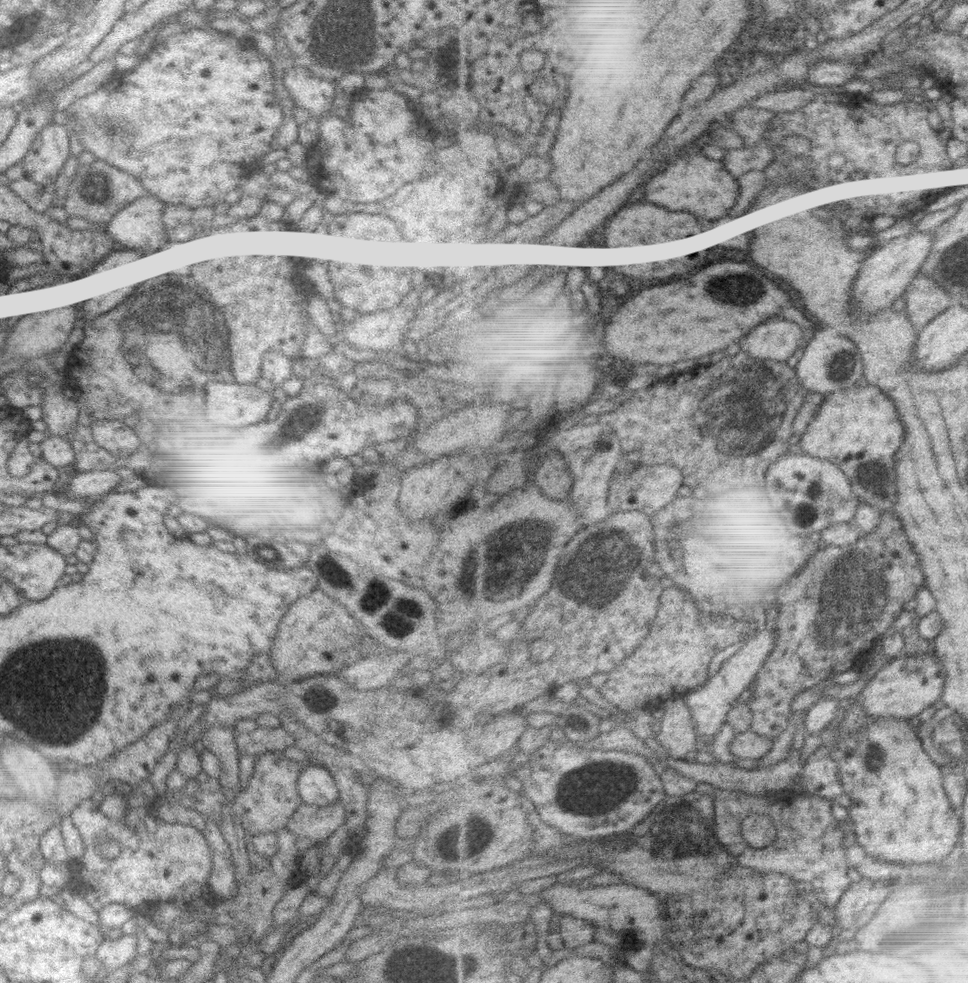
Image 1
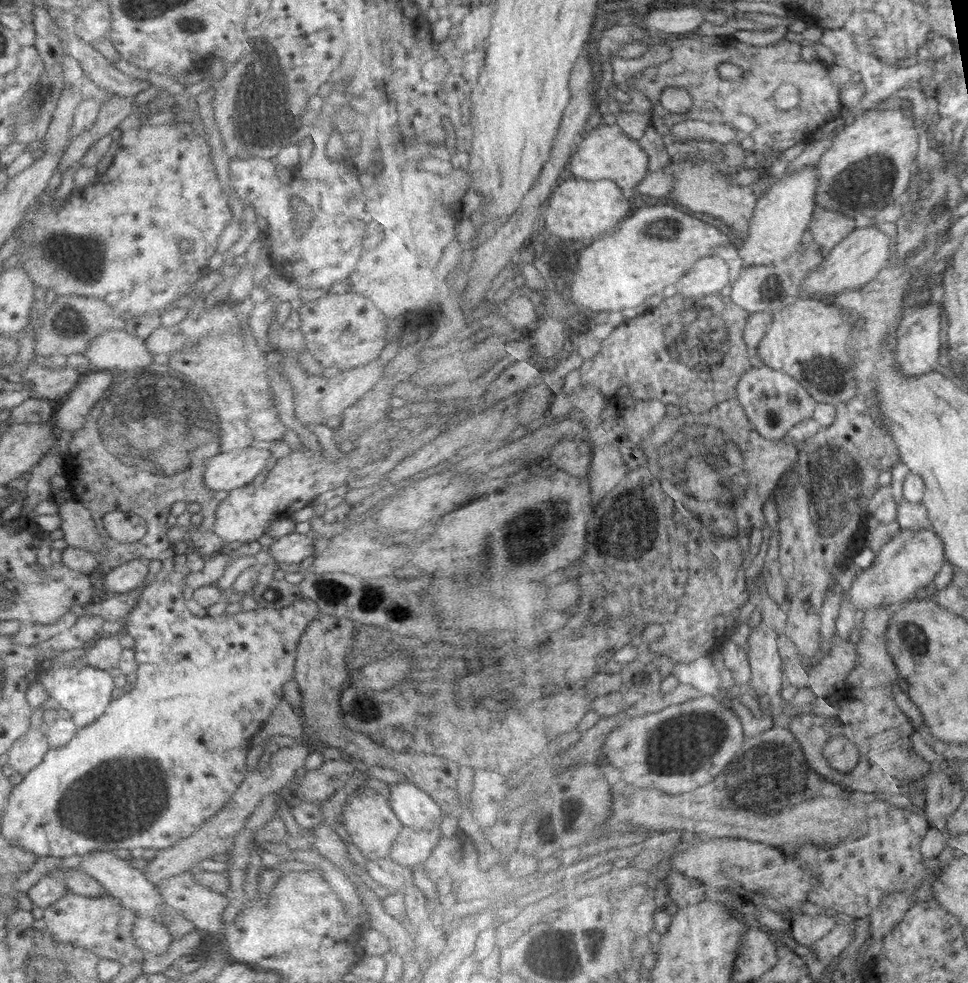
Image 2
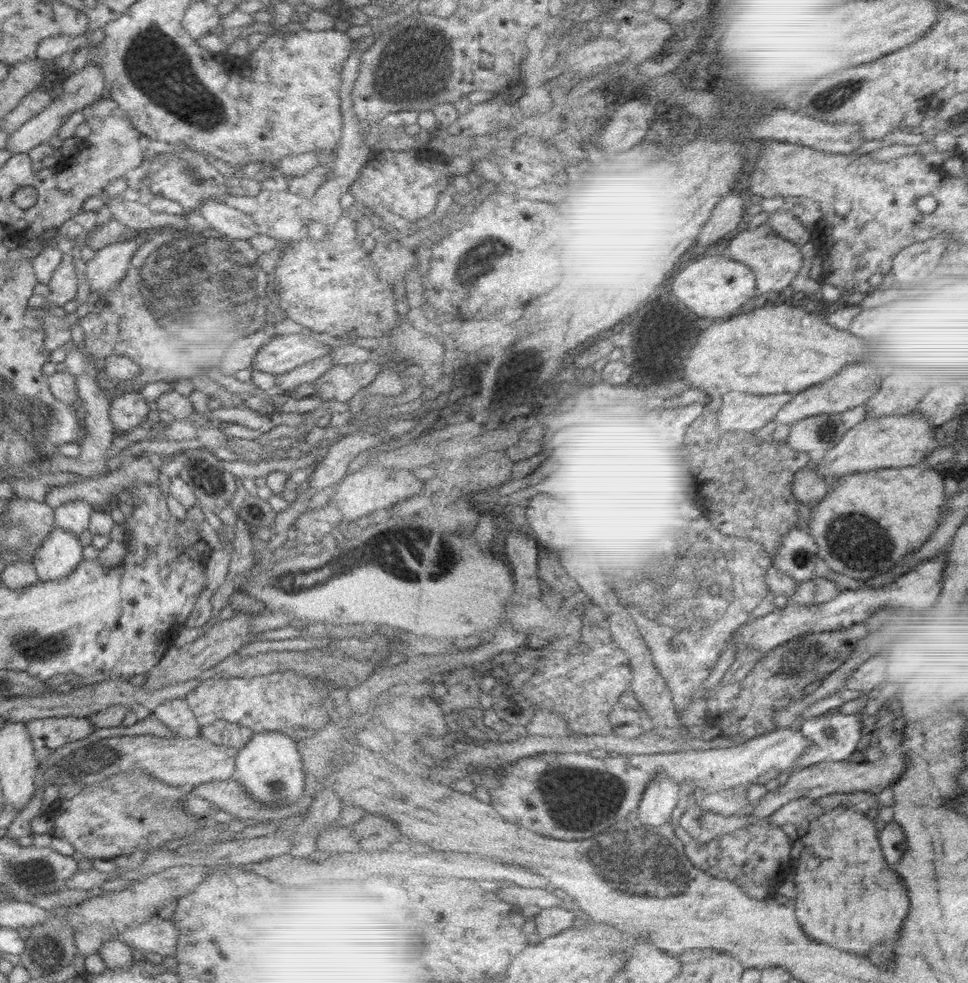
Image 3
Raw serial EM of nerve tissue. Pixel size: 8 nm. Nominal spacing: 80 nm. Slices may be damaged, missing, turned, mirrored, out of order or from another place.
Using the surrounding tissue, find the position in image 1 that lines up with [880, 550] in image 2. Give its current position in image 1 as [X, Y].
[877, 673]

